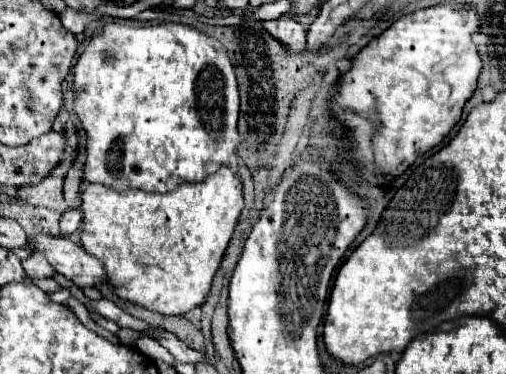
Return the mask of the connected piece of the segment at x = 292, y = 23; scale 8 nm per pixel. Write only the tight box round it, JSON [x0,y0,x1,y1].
[263,16,305,54]

